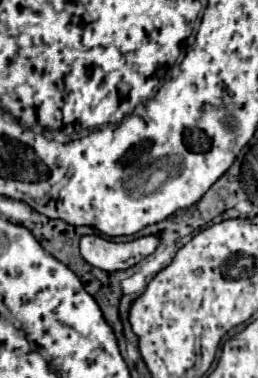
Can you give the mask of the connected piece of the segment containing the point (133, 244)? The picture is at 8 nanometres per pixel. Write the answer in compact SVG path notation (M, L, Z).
M88 234L80 238L80 254L90 266L106 272L116 272L144 260L158 248L158 244L160 234L150 234L128 242L114 242L96 234Z

